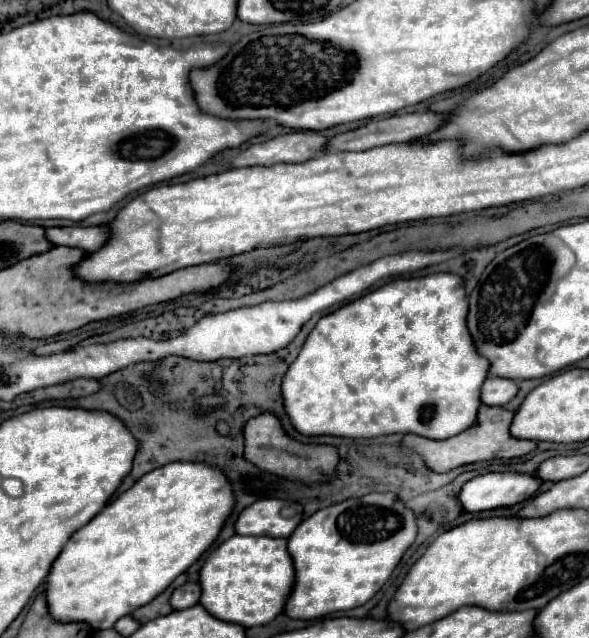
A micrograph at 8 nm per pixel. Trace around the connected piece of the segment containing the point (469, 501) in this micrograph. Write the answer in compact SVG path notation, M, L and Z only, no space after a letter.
M486 473L464 483L458 493L458 501L466 513L480 513L526 501L538 491L540 485L542 481L534 475Z

